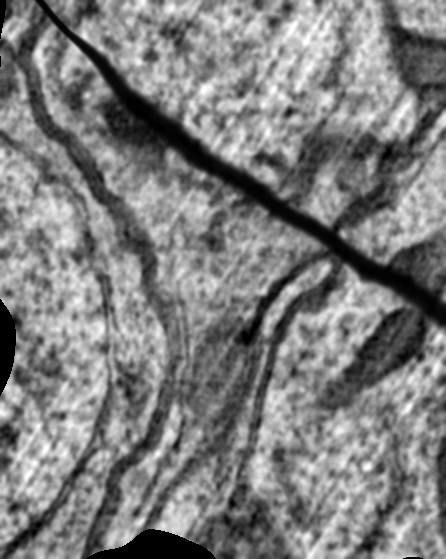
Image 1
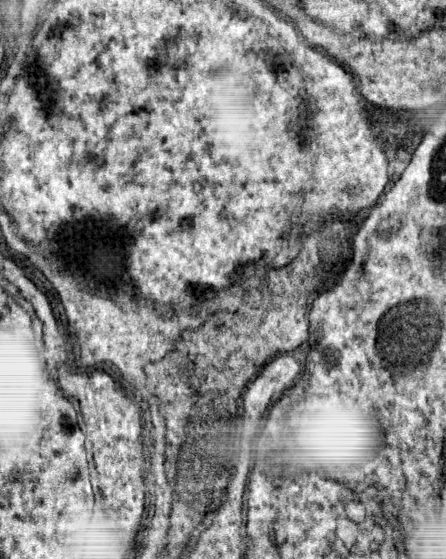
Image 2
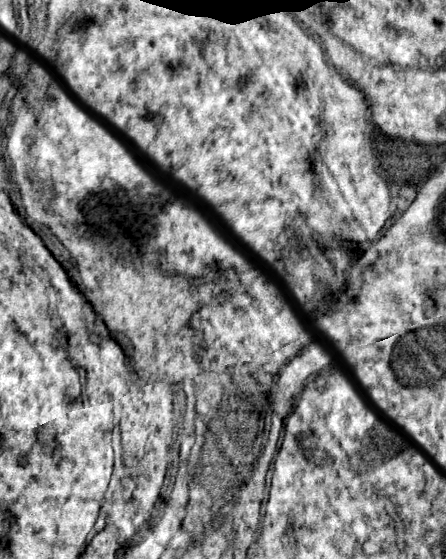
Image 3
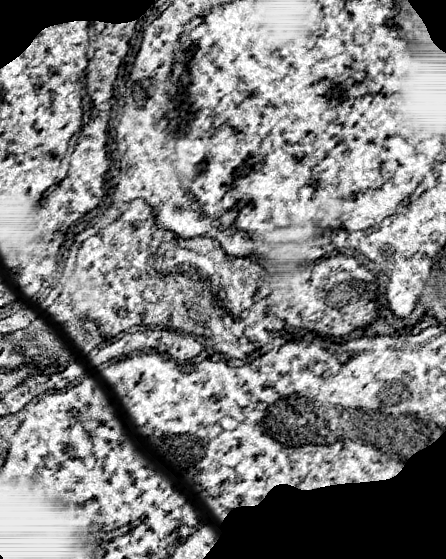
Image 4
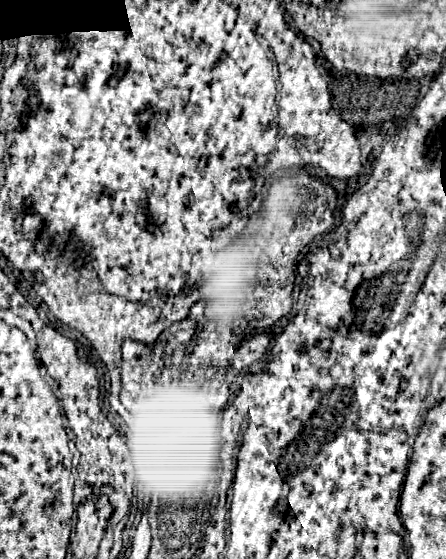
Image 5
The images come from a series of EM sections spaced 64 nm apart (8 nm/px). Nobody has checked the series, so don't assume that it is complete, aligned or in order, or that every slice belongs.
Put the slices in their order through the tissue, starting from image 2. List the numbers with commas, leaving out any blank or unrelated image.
2, 3, 1, 5, 4

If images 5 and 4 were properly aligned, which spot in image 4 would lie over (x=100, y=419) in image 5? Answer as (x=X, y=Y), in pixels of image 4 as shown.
(x=58, y=234)

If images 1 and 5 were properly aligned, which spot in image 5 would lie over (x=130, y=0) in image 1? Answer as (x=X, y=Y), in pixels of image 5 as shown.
(x=82, y=91)

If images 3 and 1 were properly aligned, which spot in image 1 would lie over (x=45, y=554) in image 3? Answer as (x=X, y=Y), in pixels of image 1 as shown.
(x=42, y=472)

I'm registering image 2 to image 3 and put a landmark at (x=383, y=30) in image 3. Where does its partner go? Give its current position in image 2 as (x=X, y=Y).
(x=355, y=5)

